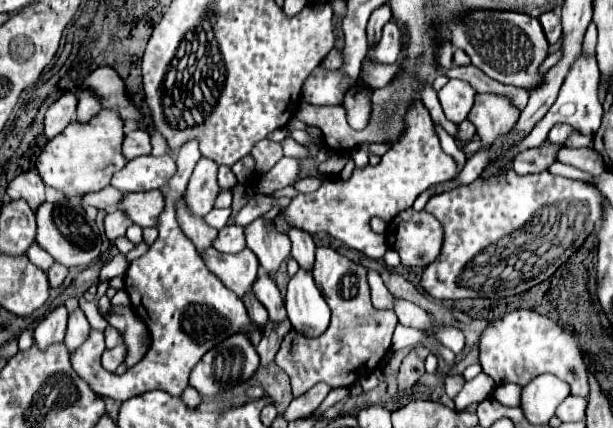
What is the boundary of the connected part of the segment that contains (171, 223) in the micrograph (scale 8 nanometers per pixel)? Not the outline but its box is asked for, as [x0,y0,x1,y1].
[71,140,263,402]

